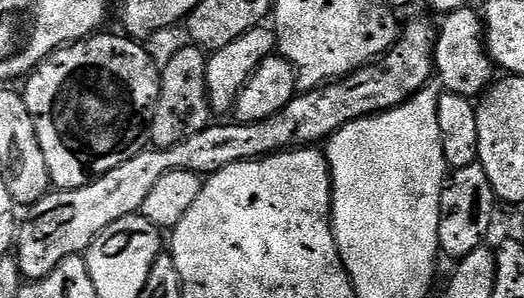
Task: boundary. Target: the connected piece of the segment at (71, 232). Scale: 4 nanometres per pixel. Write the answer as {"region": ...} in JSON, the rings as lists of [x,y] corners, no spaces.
{"region":[[[410,20],[407,24],[405,21],[398,39],[390,45],[390,51],[385,56],[329,81],[321,88],[299,91],[294,100],[288,102],[284,110],[272,114],[272,118],[251,124],[211,122],[207,128],[200,130],[200,134],[192,134],[192,138],[184,138],[184,142],[176,142],[176,146],[171,148],[150,146],[140,150],[131,160],[116,166],[116,170],[108,170],[84,186],[51,191],[27,211],[30,213],[26,221],[23,224],[21,221],[17,229],[18,271],[27,281],[42,280],[52,274],[64,258],[85,253],[93,240],[105,228],[112,226],[112,222],[141,213],[148,190],[152,190],[164,174],[184,170],[206,178],[236,162],[260,160],[263,156],[273,156],[275,152],[285,152],[291,148],[321,145],[353,120],[398,108],[431,81],[435,39],[435,25],[430,25],[426,20]]]}

